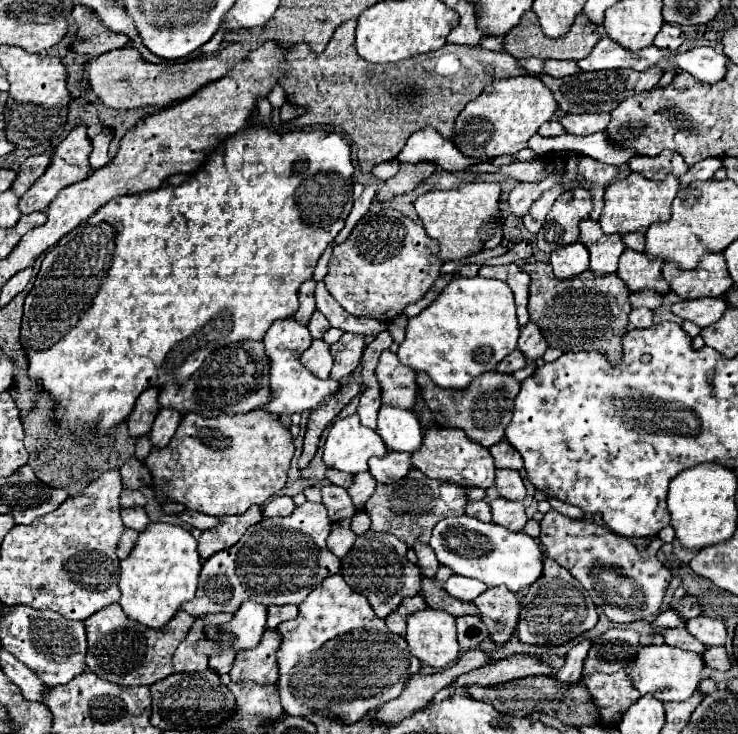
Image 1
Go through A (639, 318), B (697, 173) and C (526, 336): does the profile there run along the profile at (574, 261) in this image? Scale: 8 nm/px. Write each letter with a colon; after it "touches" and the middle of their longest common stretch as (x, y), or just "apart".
A: apart
B: apart
C: apart

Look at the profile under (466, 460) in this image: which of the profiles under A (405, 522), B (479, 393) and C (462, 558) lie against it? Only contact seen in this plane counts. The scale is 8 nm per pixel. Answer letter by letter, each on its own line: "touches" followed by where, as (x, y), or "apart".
A: touches (438, 479)
B: touches (468, 437)
C: apart

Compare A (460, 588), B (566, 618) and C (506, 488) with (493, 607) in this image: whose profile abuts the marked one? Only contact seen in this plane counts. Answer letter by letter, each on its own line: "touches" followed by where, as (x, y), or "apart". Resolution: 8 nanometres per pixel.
A: touches (480, 593)
B: touches (518, 614)
C: apart

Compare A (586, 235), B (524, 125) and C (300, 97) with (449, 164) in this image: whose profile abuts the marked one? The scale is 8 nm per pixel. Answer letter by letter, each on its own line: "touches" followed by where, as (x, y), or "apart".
A: apart
B: touches (458, 149)
C: touches (420, 129)

